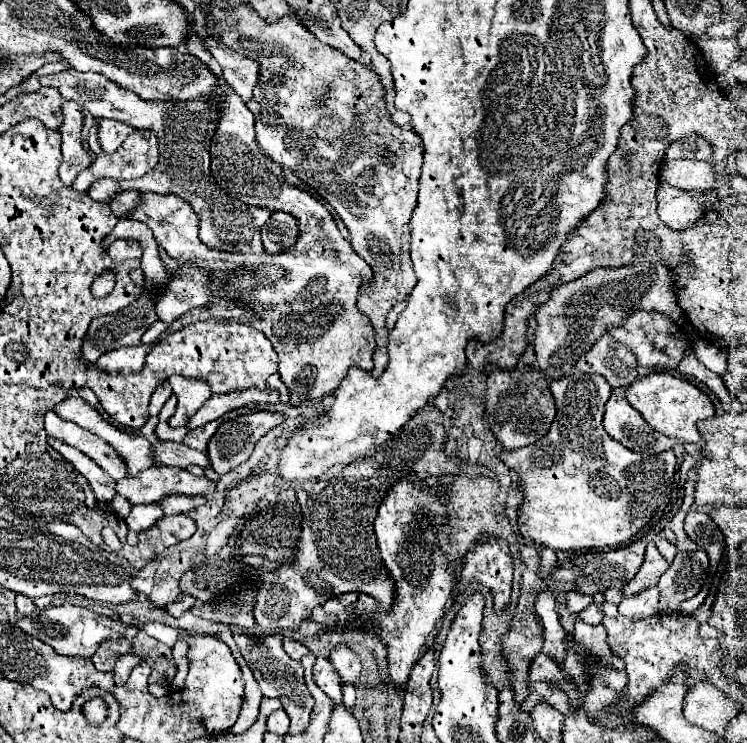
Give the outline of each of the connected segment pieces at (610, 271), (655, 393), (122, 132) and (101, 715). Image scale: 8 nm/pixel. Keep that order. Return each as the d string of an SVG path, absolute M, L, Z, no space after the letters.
M640 262L640 264L630 264L630 266L620 266L620 268L596 268L588 272L582 278L576 278L568 284L562 284L552 290L550 298L546 304L540 304L536 308L536 340L534 340L534 352L540 364L540 370L550 376L550 378L562 378L564 374L572 372L572 362L576 362L578 356L584 356L588 346L600 338L608 330L608 326L620 326L632 310L652 310L652 312L662 312L674 318L676 324L684 322L684 312L676 304L676 294L672 286L668 266L664 262Z
M652 372L646 378L634 380L626 388L626 398L652 428L656 428L658 432L662 432L670 438L678 438L680 442L702 444L702 436L700 436L696 424L704 418L714 416L714 404L708 398L708 394L704 394L694 384L690 384L678 376L672 376L668 372Z
M100 120L100 130L98 130L100 146L104 148L106 154L112 154L122 146L122 142L128 138L130 132L132 132L132 128L126 128L126 124L122 124L122 122L106 120L106 128L104 128L104 120Z
M90 698L90 700L84 702L82 712L84 712L88 724L100 726L108 716L108 706L106 706L106 702L102 698Z

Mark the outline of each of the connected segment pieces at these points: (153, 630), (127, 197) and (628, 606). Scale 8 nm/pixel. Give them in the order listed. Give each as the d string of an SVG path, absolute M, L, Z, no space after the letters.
M148 622L142 626L142 630L166 646L174 646L178 640L178 630L166 626L166 624L160 624L160 622Z
M126 190L126 192L122 192L122 194L116 194L116 198L110 202L110 208L112 208L114 216L118 216L118 218L128 218L128 214L132 214L132 212L138 208L140 198L142 198L140 192Z
M648 588L644 590L644 594L624 596L618 606L618 612L632 620L642 620L658 614L658 590Z

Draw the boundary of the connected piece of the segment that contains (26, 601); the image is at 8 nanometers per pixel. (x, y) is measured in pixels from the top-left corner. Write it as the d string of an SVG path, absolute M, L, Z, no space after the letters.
M18 594L18 596L16 596L16 606L18 606L18 612L20 612L22 616L30 616L30 614L34 612L34 602L32 602L32 598L28 598L28 596Z

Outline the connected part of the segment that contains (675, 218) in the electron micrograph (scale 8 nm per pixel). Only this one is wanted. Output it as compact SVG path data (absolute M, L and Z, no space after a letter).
M660 182L658 192L658 216L674 230L686 230L692 226L706 208L716 204L716 194L710 190L682 190L668 182Z

